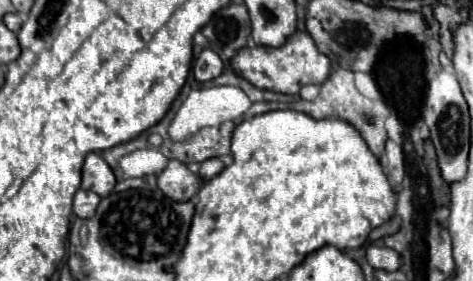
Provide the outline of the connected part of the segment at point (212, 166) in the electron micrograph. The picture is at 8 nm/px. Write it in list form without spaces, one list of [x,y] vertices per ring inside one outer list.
[[[207,159],[201,163],[201,171],[199,171],[199,177],[203,183],[207,183],[209,179],[213,179],[219,171],[223,169],[223,163],[219,159]]]

